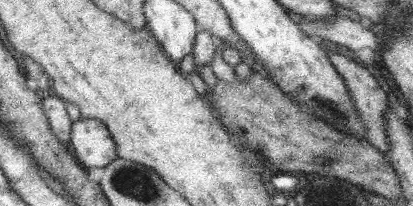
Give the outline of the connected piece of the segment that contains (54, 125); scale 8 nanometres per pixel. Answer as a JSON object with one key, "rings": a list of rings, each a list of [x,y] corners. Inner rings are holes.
{"rings":[[[54,94],[45,95],[42,101],[42,111],[47,117],[49,130],[55,135],[55,139],[65,149],[69,149],[70,131],[73,122],[67,116],[65,101],[60,100]]]}

